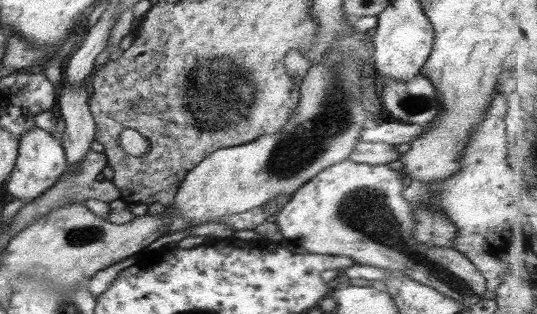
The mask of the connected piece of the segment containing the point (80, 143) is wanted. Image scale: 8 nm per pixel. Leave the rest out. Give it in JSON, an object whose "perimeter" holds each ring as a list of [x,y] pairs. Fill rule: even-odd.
{"perimeter":[[[89,81],[82,85],[65,84],[62,94],[57,99],[57,114],[65,123],[65,131],[59,134],[59,141],[64,149],[68,165],[79,163],[91,149],[96,140],[96,124],[89,107],[91,87]]]}

